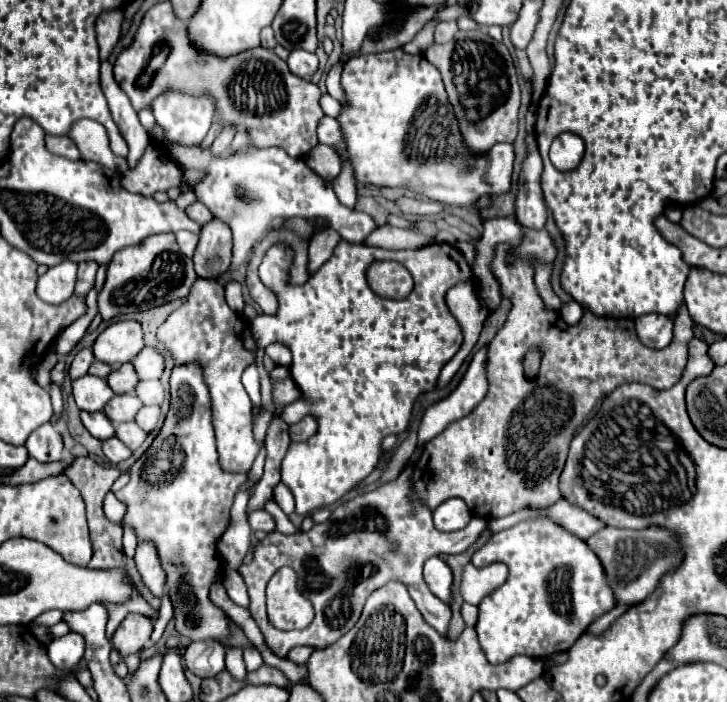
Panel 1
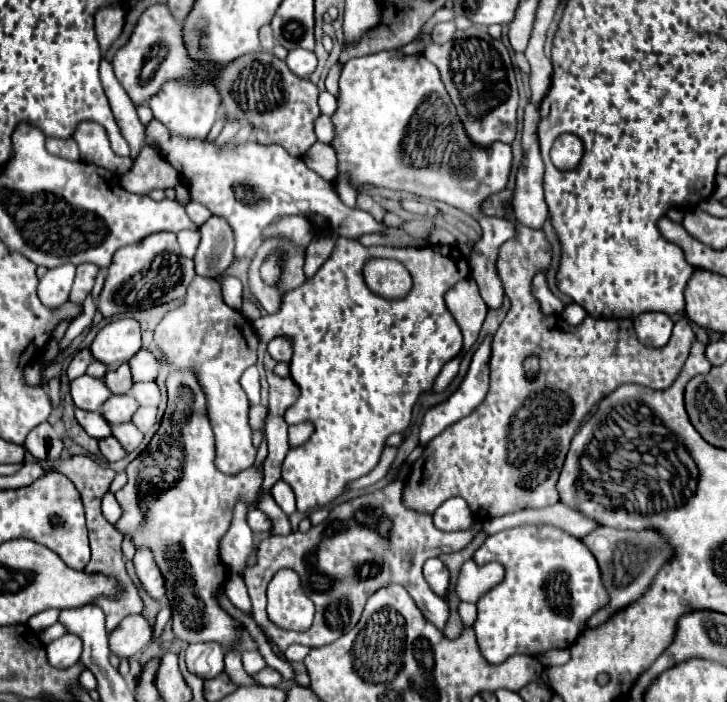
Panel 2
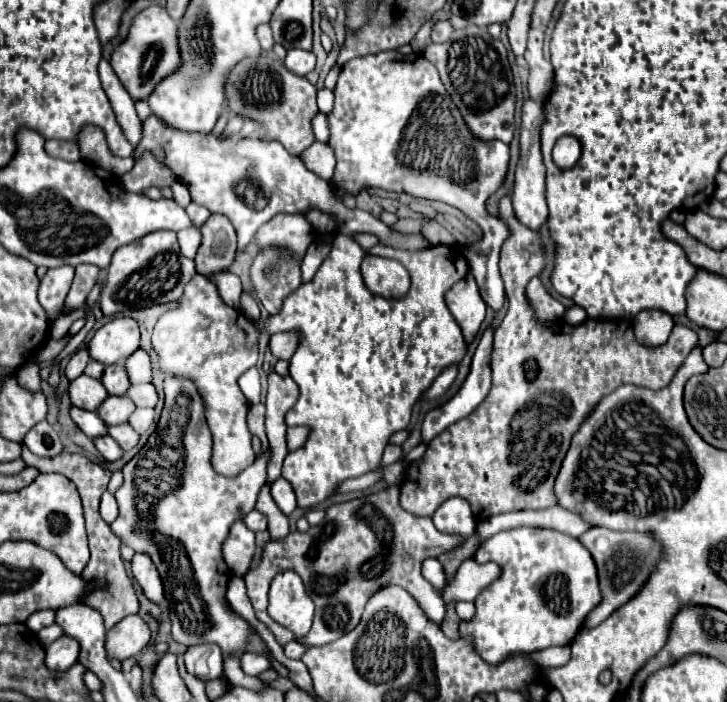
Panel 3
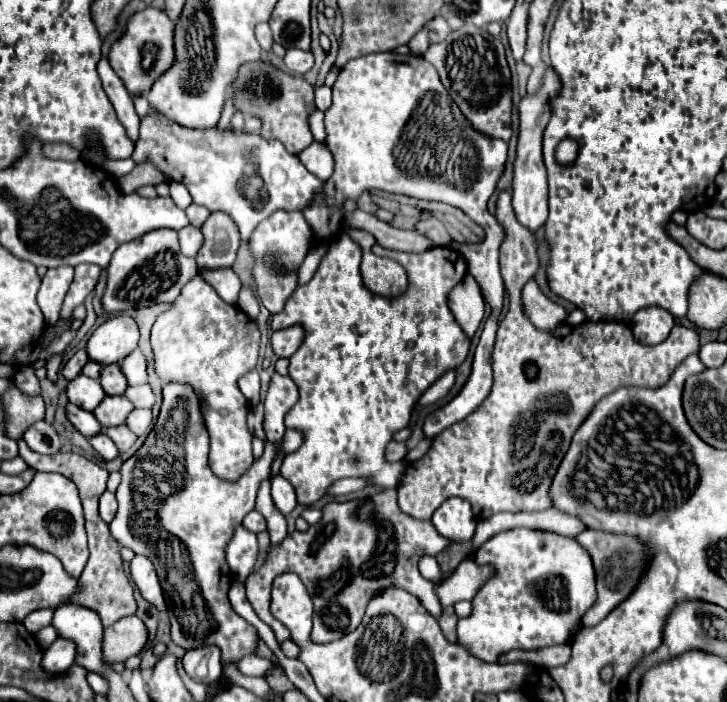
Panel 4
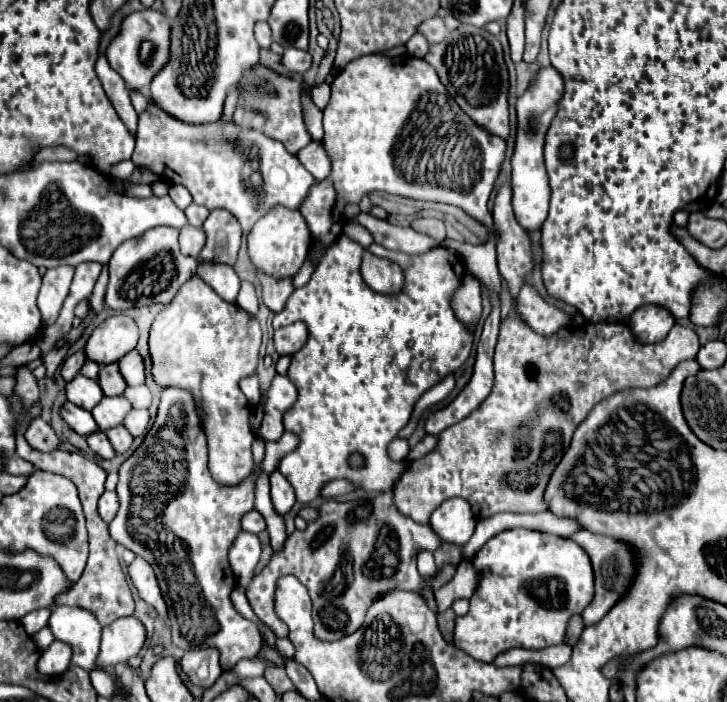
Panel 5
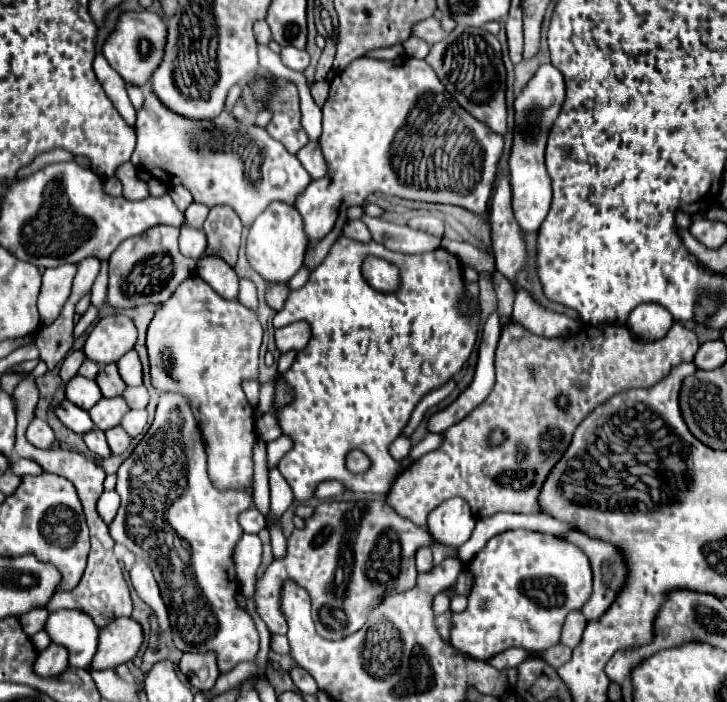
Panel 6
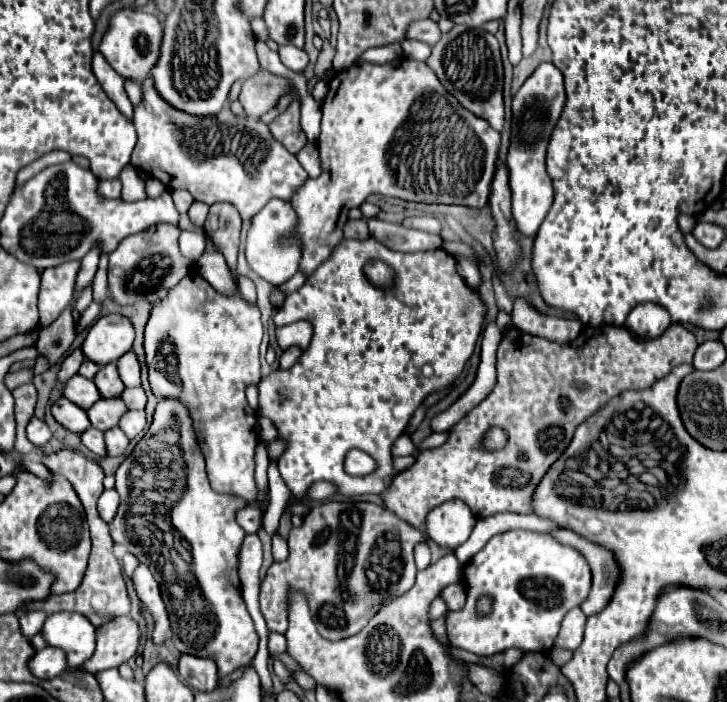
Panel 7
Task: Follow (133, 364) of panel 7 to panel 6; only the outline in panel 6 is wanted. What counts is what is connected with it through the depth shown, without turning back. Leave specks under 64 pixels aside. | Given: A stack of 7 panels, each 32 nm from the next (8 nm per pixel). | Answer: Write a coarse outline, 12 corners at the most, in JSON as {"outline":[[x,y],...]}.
{"outline":[[136,350],[118,360],[126,386],[142,384],[142,362]]}

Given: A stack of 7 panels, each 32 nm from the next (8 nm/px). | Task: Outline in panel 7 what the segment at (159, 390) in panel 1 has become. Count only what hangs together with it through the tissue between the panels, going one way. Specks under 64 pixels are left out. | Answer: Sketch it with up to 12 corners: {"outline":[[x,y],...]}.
{"outline":[[142,386],[126,388],[120,398],[130,410],[144,410]]}

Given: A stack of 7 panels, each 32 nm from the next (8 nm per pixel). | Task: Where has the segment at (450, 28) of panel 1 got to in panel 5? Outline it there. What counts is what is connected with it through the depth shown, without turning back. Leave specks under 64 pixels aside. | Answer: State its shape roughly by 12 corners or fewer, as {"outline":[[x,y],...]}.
{"outline":[[440,16],[426,20],[418,32],[436,44],[446,38],[444,20]]}

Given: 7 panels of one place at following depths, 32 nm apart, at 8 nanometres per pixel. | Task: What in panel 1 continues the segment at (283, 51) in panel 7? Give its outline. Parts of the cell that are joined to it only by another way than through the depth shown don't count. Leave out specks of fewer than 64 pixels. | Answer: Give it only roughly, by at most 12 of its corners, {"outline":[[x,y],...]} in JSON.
{"outline":[[292,50],[288,68],[300,78],[312,78],[318,58],[312,52]]}

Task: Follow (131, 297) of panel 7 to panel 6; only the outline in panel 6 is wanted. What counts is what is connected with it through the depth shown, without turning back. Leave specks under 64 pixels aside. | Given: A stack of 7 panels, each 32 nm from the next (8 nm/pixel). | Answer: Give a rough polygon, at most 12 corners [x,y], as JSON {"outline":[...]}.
{"outline":[[159,225],[110,256],[112,308],[160,304],[196,262]]}

